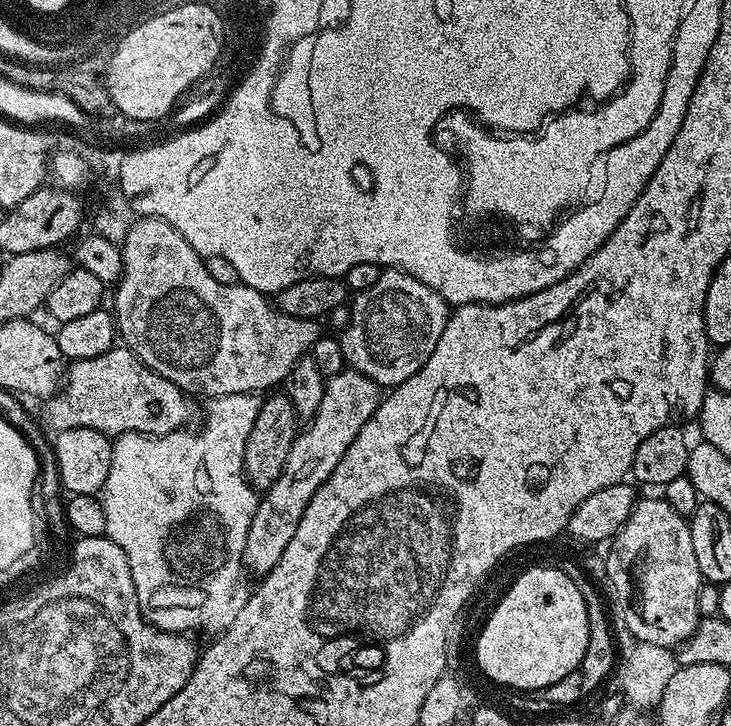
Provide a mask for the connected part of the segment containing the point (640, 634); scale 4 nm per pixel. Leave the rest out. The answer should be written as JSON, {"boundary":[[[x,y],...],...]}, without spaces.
{"boundary":[[[659,495],[649,500],[637,499],[634,510],[616,535],[611,537],[612,549],[604,560],[604,572],[616,599],[618,615],[625,620],[625,626],[632,635],[654,646],[675,649],[694,634],[702,617],[698,610],[698,590],[702,577],[698,570],[698,558],[694,558],[694,538],[691,523],[674,510]]]}

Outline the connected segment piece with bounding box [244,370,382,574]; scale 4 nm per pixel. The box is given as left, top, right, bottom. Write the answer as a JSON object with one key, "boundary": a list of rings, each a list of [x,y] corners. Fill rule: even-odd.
{"boundary":[[[351,370],[340,372],[336,376],[327,377],[322,406],[307,421],[305,430],[297,435],[294,446],[290,446],[290,454],[286,458],[286,466],[282,466],[282,474],[278,474],[278,482],[274,482],[259,497],[256,513],[250,522],[250,530],[246,534],[246,550],[244,563],[249,573],[263,574],[282,558],[282,550],[294,538],[294,530],[298,530],[298,522],[302,522],[302,514],[314,498],[316,491],[334,474],[338,462],[342,462],[342,454],[350,450],[350,442],[358,438],[358,430],[366,426],[366,422],[380,405],[382,389],[366,374],[358,374]]]}

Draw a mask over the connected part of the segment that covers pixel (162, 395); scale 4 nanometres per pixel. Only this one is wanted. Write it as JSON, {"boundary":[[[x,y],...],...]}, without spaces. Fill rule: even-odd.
{"boundary":[[[114,346],[106,354],[98,354],[98,358],[73,360],[67,365],[62,387],[47,401],[47,427],[56,432],[89,428],[104,432],[109,438],[124,432],[165,436],[187,425],[184,423],[192,416],[191,402],[174,382],[150,370],[127,346]]]}

